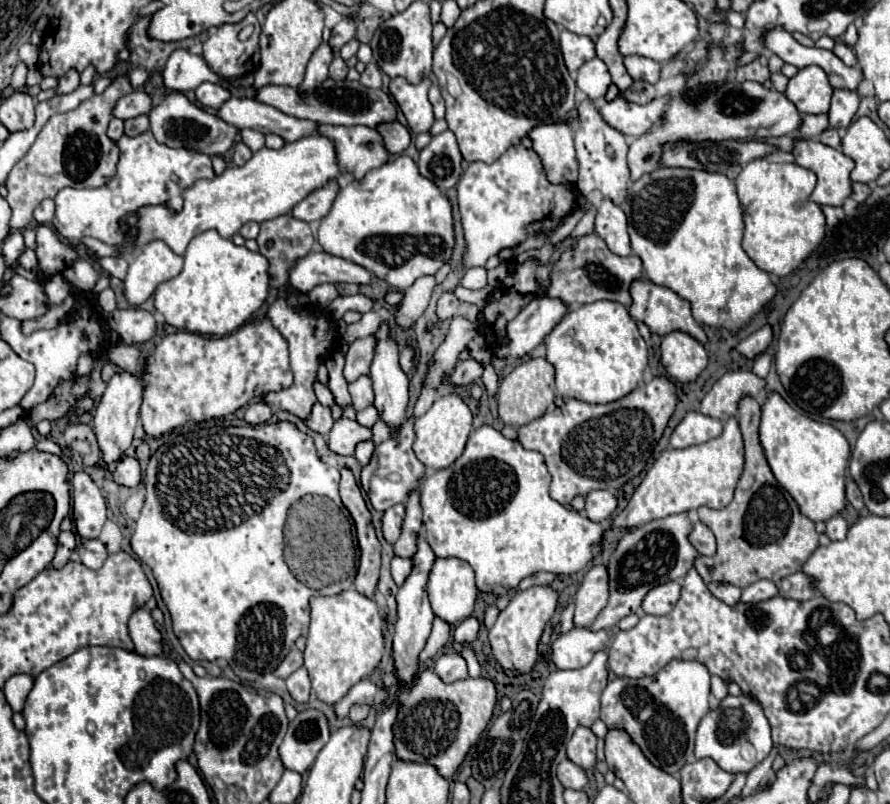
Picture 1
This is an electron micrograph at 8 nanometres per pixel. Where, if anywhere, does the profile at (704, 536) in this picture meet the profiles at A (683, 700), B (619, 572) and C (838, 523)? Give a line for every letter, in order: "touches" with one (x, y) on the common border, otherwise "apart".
A: apart
B: touches (690, 541)
C: apart

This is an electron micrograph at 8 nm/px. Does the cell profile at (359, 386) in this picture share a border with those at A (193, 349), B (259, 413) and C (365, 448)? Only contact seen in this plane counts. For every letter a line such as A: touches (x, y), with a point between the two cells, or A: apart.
A: apart
B: apart
C: apart

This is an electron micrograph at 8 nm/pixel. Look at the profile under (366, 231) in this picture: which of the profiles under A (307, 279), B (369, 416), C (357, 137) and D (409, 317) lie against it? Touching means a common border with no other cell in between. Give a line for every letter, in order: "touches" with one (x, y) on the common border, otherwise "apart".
A: touches (347, 260)
B: apart
C: touches (371, 170)
D: touches (416, 280)

